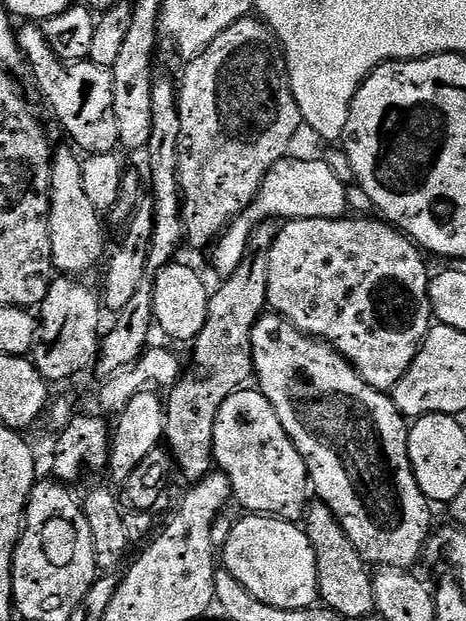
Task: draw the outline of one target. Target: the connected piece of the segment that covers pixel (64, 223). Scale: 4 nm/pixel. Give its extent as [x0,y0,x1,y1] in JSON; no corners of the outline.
[49,146,105,277]

